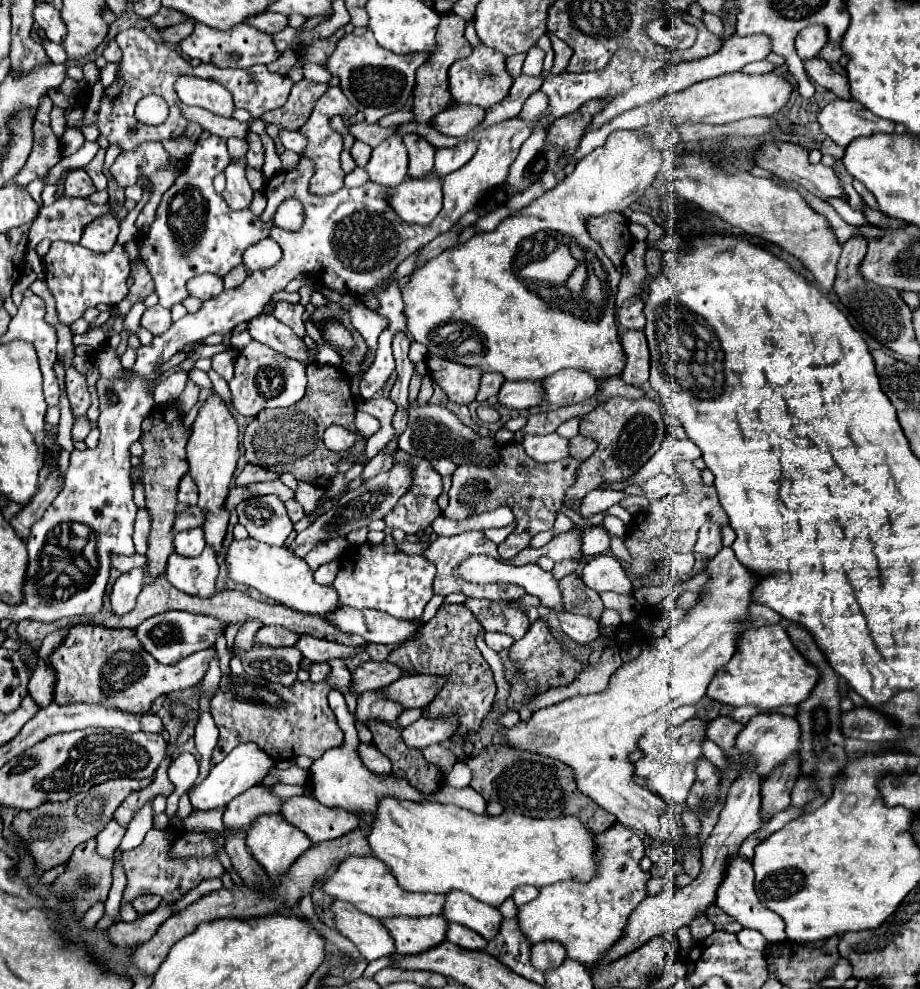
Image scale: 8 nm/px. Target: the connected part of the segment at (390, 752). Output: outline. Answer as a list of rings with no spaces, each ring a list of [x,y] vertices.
[[[380,721],[368,723],[368,729],[374,735],[374,745],[392,761],[392,775],[400,779],[408,779],[412,787],[422,793],[434,793],[440,787],[442,775],[436,767],[428,765],[424,755],[416,749],[408,749],[408,745],[400,737],[398,727],[390,727]]]

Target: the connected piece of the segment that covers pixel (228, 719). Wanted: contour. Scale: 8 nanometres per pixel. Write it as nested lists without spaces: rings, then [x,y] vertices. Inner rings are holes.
[[[246,673],[222,675],[212,697],[212,717],[220,729],[218,745],[212,751],[212,763],[220,763],[240,743],[256,743],[274,761],[296,759],[298,755],[318,759],[324,751],[340,747],[344,743],[344,733],[328,705],[328,693],[332,689],[334,687],[326,679],[318,683],[296,681],[292,687],[280,687]]]

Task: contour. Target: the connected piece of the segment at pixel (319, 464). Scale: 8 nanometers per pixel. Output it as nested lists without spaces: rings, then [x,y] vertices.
[[[312,363],[306,367],[308,387],[306,395],[288,409],[260,411],[260,415],[246,427],[244,447],[246,459],[252,465],[260,465],[274,473],[292,473],[298,481],[312,483],[314,487],[328,489],[338,475],[338,463],[342,455],[332,453],[322,443],[322,433],[328,425],[342,425],[356,433],[354,413],[356,399],[350,391],[350,375],[342,367]]]

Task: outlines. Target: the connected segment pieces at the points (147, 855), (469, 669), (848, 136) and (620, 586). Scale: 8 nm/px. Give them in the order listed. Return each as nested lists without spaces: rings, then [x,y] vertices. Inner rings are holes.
[[[150,829],[148,835],[144,837],[144,841],[136,849],[122,853],[120,863],[122,863],[122,869],[128,879],[128,885],[122,893],[122,903],[132,903],[136,897],[140,897],[144,893],[154,893],[154,895],[160,895],[164,899],[164,903],[174,903],[184,893],[194,889],[200,881],[214,879],[224,873],[222,863],[212,857],[208,857],[208,859],[168,859],[168,847],[172,845],[172,841],[176,837],[178,837],[178,833],[172,829],[166,829],[166,831]]]
[[[442,605],[434,619],[418,629],[412,639],[406,639],[396,649],[390,651],[388,663],[400,667],[408,673],[436,673],[444,675],[446,683],[440,693],[424,707],[424,717],[452,717],[458,715],[458,727],[454,737],[470,737],[480,731],[484,717],[492,709],[496,683],[488,663],[476,647],[476,635],[482,633],[484,627],[476,621],[476,617],[462,605]]]
[[[836,99],[822,107],[816,115],[820,131],[836,145],[846,147],[852,139],[874,133],[894,133],[894,123],[876,117],[862,103],[854,99]]]
[[[596,555],[594,559],[590,559],[582,571],[582,579],[584,583],[602,593],[602,591],[614,591],[614,593],[624,593],[628,595],[632,589],[632,581],[628,579],[624,567],[620,565],[620,561],[612,555]]]

